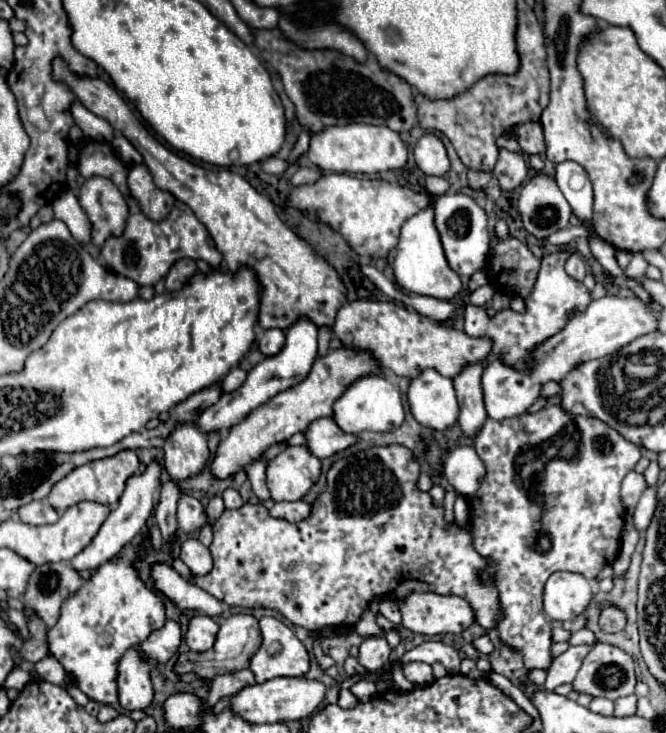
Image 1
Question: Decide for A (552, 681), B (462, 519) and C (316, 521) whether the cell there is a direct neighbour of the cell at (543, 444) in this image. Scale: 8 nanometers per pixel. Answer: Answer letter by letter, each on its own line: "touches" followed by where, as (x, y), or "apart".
A: touches (551, 664)
B: touches (469, 513)
C: touches (481, 580)

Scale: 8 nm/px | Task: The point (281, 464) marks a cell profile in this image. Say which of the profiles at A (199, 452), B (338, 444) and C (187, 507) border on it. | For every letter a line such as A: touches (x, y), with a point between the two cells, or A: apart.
A: apart
B: touches (312, 452)
C: apart

